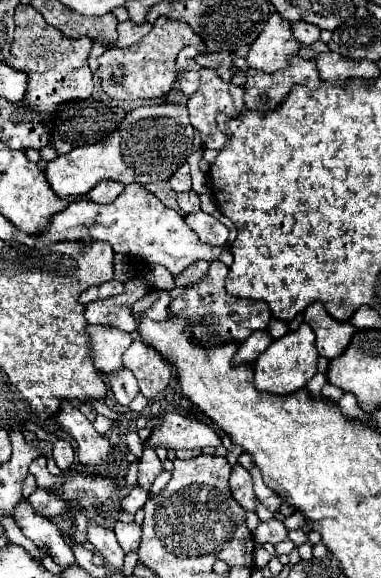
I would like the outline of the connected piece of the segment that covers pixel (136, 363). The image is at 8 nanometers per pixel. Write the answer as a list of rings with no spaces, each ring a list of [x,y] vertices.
[[[133,334],[133,344],[123,354],[123,366],[135,374],[139,380],[139,390],[149,400],[165,390],[171,378],[171,362],[147,346],[139,334]]]

